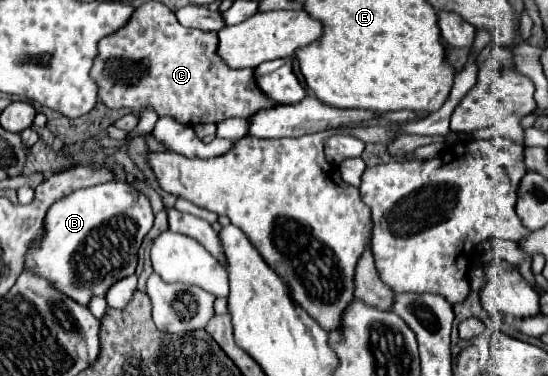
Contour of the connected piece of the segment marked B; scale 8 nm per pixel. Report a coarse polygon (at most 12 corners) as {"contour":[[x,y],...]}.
{"contour":[[127,182],[55,202],[25,270],[81,306],[135,272],[153,210]]}

